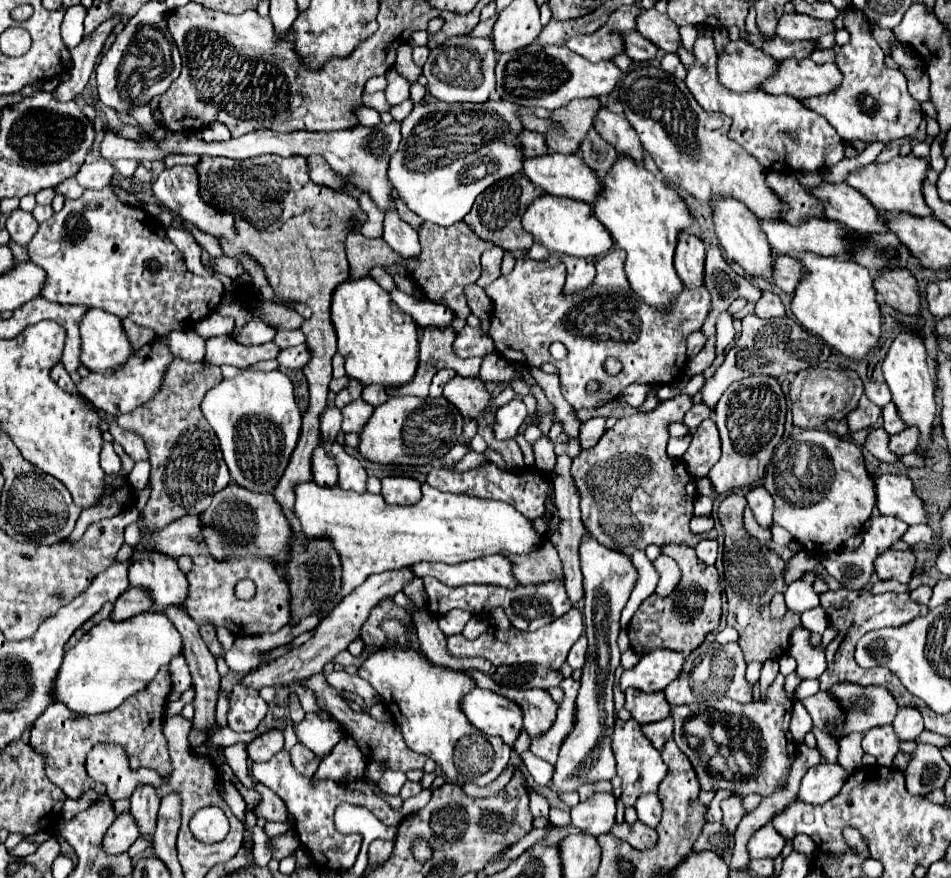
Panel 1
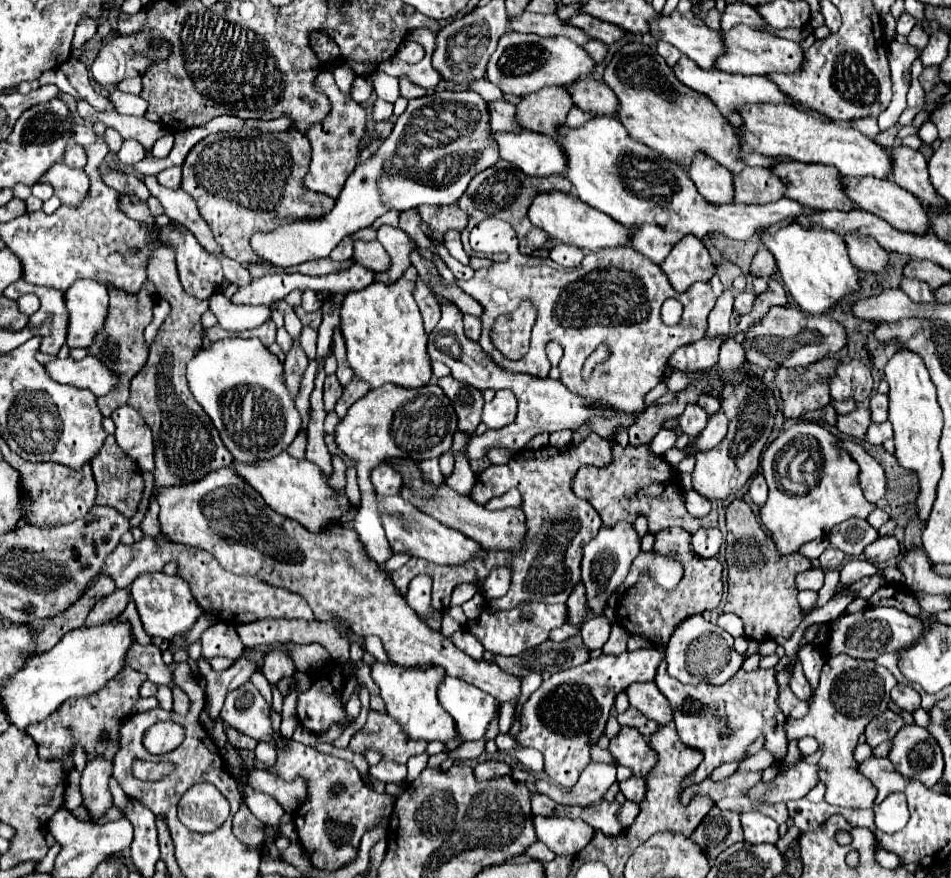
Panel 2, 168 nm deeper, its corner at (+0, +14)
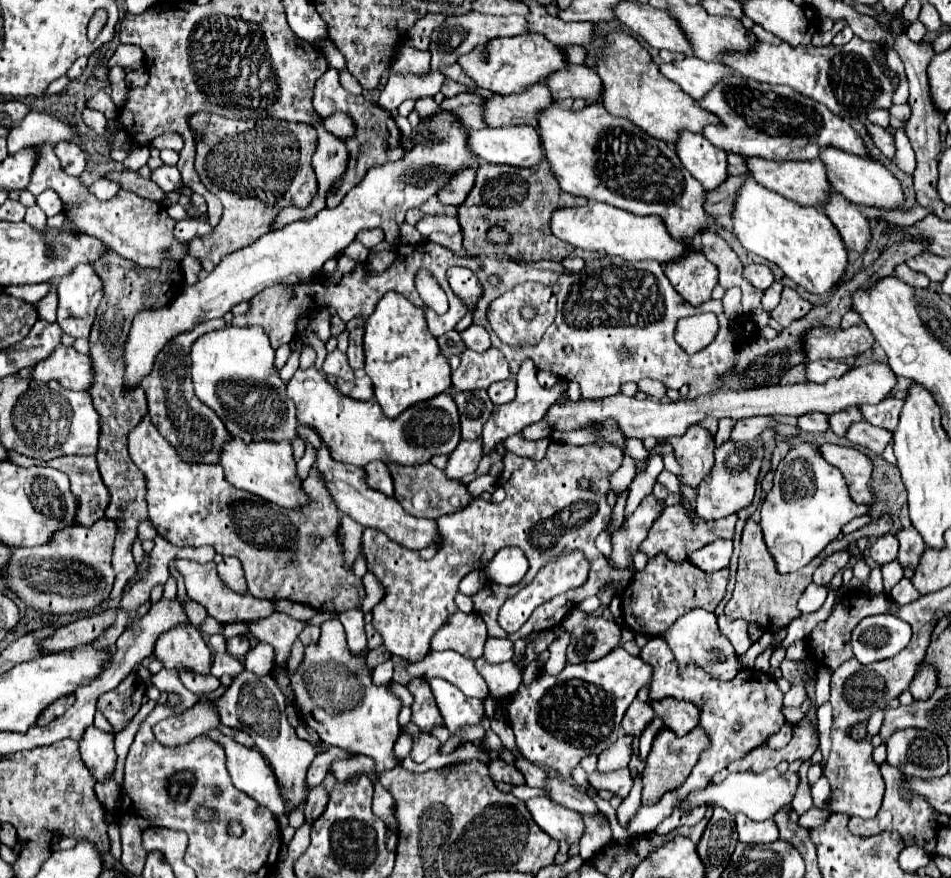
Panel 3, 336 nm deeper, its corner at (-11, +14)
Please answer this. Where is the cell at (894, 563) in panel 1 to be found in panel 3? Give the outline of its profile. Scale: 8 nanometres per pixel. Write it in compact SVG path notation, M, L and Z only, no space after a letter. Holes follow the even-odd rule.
M885 534L885 536L877 538L877 542L873 542L873 546L871 546L871 558L881 566L895 560L897 552L899 552L899 542L893 534Z

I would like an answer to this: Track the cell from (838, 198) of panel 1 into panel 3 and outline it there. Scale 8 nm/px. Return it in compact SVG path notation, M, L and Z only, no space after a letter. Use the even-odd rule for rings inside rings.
M745 158L745 164L749 168L751 178L757 184L761 184L761 186L801 204L801 206L819 206L819 202L825 202L825 198L829 196L831 186L829 186L829 182L825 182L825 166L821 166L819 158L787 160L787 162L765 160L765 158Z

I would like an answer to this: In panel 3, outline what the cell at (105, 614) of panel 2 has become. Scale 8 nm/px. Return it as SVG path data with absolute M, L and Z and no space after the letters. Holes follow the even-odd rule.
M109 610L101 616L81 618L63 628L57 628L49 638L41 642L41 654L67 652L67 650L75 650L77 646L89 644L93 638L103 634L113 622L115 622L115 612Z

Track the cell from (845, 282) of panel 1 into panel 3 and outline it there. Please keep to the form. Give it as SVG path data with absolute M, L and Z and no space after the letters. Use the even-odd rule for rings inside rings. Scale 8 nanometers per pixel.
M745 178L741 188L735 192L731 220L733 234L745 250L777 264L785 276L813 294L829 292L845 272L845 244L841 242L833 222L829 222L819 208L799 206L797 202L763 188L753 178Z

